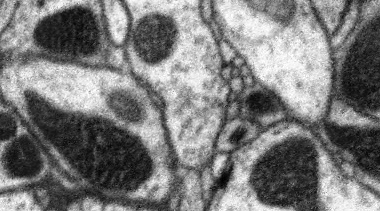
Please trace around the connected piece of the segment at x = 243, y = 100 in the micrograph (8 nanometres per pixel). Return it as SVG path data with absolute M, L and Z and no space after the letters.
M259 82L249 87L245 86L237 99L240 104L237 116L259 123L261 130L271 124L291 118L277 96L261 86Z

